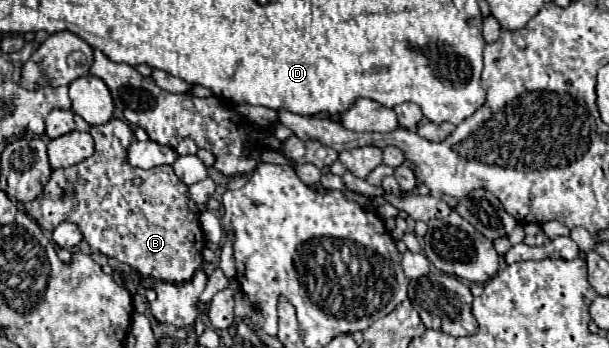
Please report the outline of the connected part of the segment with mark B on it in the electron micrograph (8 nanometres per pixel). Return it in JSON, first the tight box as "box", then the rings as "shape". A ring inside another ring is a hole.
{"box":[25,119,205,283],"shape":[[[111,119],[105,125],[93,125],[89,133],[95,139],[95,153],[83,163],[55,169],[45,191],[25,205],[27,215],[45,231],[53,231],[63,221],[75,223],[93,251],[101,251],[141,275],[171,283],[191,279],[203,265],[205,235],[187,185],[169,165],[145,171],[127,163],[127,147],[133,139],[127,121]],[[133,179],[141,179],[141,185],[135,185]]]}

